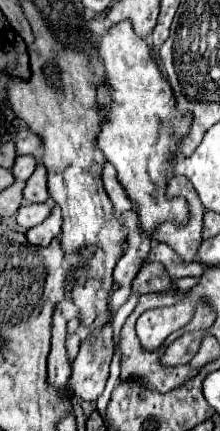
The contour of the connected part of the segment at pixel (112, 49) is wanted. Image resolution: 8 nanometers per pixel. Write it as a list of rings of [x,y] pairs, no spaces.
[[[119,22],[115,24],[109,34],[101,38],[99,54],[105,60],[107,80],[111,86],[111,110],[107,112],[107,122],[101,126],[101,132],[97,136],[97,144],[105,158],[117,168],[119,182],[123,182],[123,188],[127,190],[127,196],[135,204],[135,212],[139,216],[139,228],[145,234],[151,234],[161,226],[163,222],[173,222],[177,226],[183,226],[189,222],[189,206],[185,198],[169,198],[167,184],[169,184],[169,164],[177,158],[181,150],[181,138],[187,136],[187,130],[191,128],[191,114],[179,112],[177,102],[171,90],[171,84],[167,82],[167,76],[159,70],[157,62],[151,56],[151,46],[135,34],[131,28],[131,22]]]

